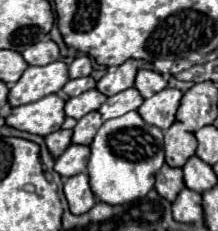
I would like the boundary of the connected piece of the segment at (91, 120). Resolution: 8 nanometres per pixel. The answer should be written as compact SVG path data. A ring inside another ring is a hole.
M90 112L86 114L84 118L78 120L76 128L74 128L74 136L72 136L72 144L84 144L84 146L90 146L98 128L102 126L102 118L98 112Z

